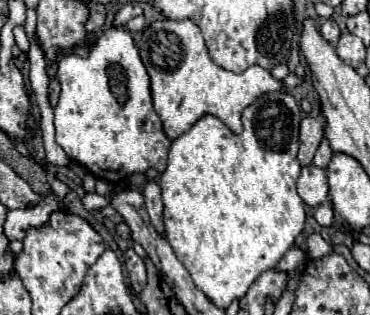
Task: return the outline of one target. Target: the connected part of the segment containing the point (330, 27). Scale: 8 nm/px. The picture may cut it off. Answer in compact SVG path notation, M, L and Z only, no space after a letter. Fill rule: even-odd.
M326 19L326 21L322 21L320 33L322 33L324 39L330 41L330 43L336 43L336 41L340 39L340 27L338 27L338 23L336 23L334 19Z

